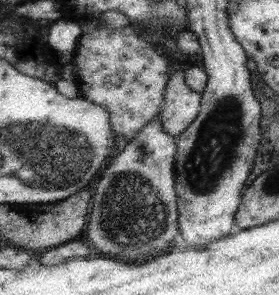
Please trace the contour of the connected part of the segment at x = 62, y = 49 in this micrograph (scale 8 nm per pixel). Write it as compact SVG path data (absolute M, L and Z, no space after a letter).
M67 18L57 20L55 24L47 27L47 47L53 51L60 66L69 64L77 48L77 39L81 35L81 28L77 22L69 22Z

